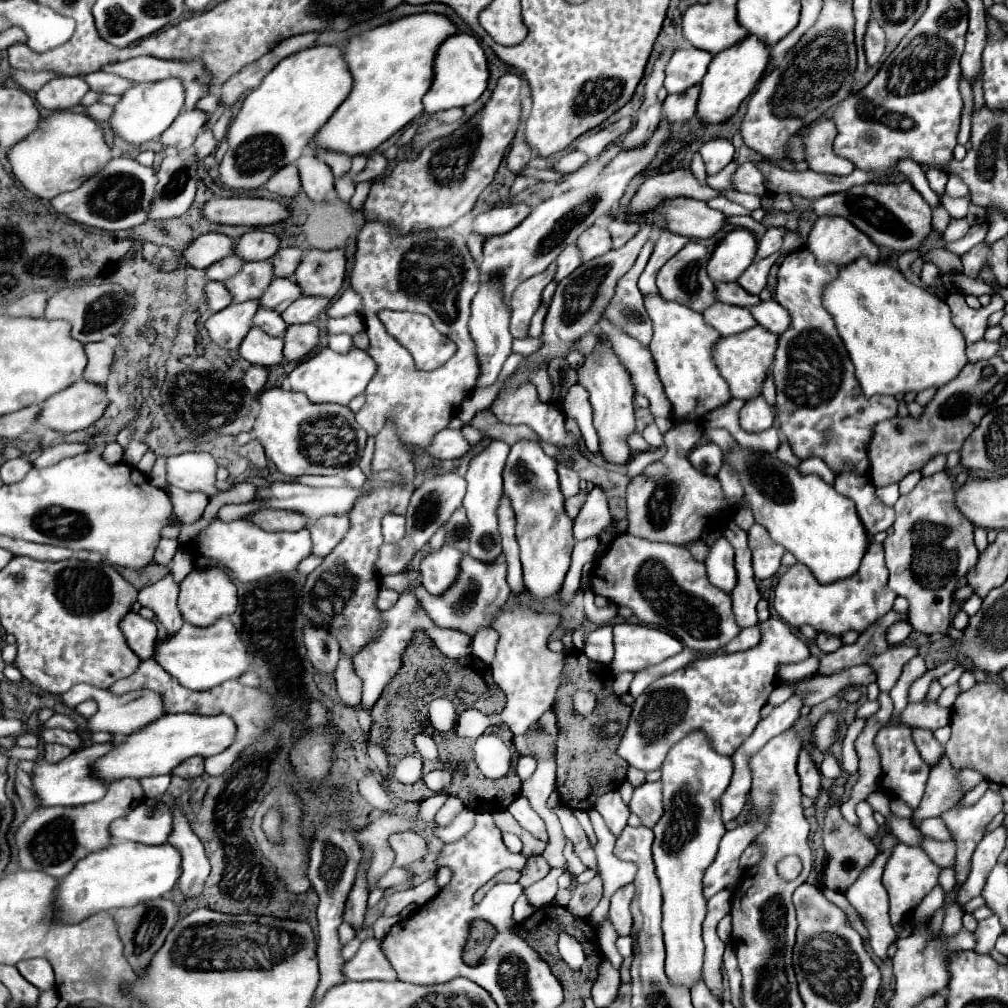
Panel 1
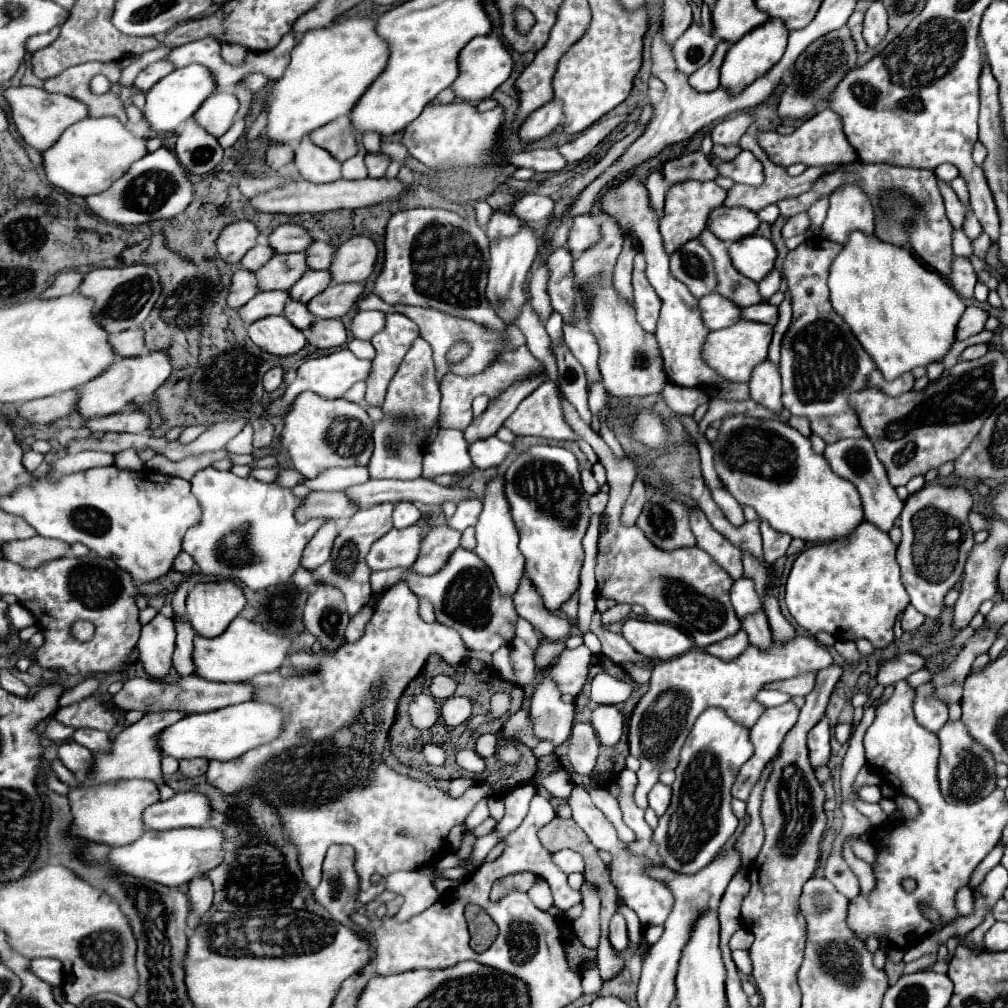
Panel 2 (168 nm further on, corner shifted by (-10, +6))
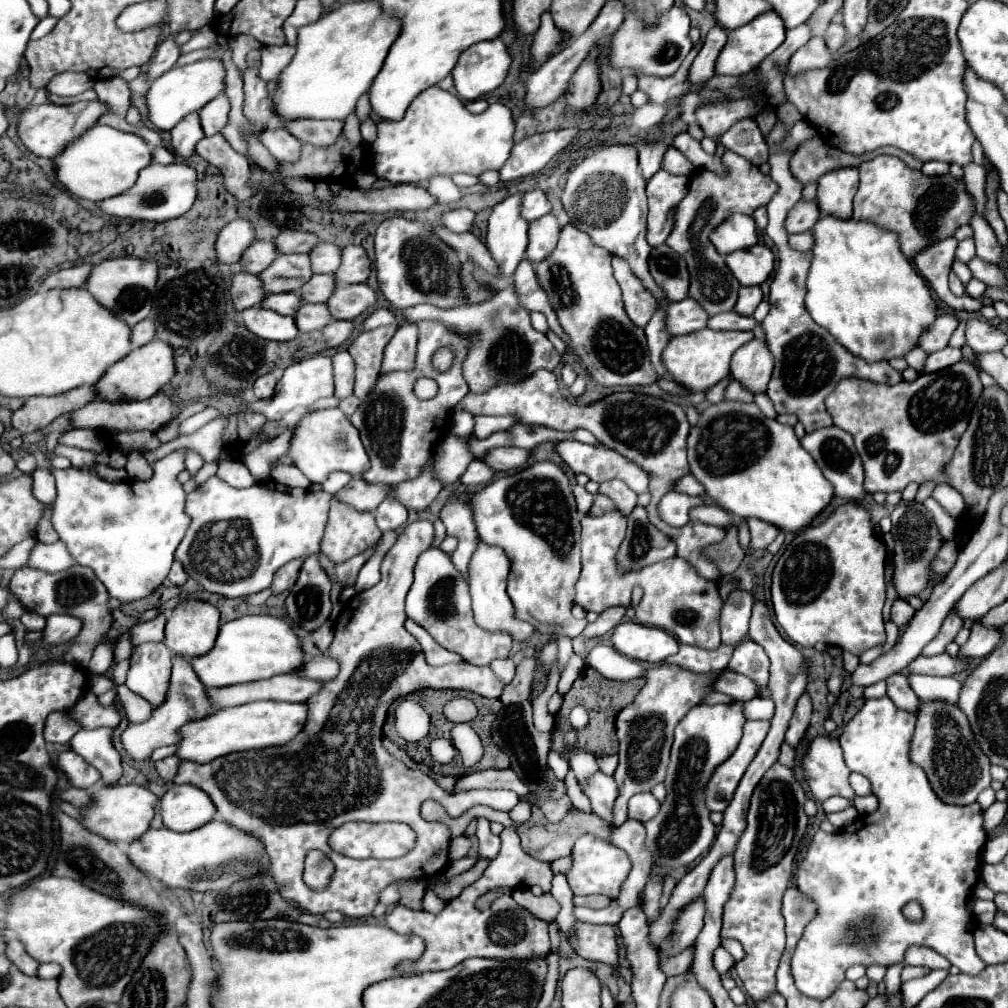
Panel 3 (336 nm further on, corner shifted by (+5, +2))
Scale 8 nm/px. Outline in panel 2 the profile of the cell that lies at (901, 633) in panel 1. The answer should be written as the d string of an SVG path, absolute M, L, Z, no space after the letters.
M907 605L907 609L903 611L903 619L901 619L903 631L915 631L915 629L919 629L923 623L925 623L925 617L923 617L913 605Z

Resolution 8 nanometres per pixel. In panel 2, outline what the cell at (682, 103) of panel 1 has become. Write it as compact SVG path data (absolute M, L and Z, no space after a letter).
M721 41L715 55L701 69L697 69L693 75L689 75L689 85L695 91L705 93L705 91L715 91L719 87L719 67L723 63L727 49L729 49L729 45L725 41Z

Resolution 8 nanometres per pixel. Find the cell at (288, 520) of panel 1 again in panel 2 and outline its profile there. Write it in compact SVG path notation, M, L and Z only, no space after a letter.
M313 491L303 499L303 505L295 511L295 519L299 523L315 519L315 517L349 519L355 511L357 511L357 507L343 493Z

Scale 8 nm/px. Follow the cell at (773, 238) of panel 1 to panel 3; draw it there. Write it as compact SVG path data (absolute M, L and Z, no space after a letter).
M800 199L788 213L786 217L786 231L788 233L804 233L808 229L814 227L814 223L820 219L820 209L816 199L812 201L804 201Z

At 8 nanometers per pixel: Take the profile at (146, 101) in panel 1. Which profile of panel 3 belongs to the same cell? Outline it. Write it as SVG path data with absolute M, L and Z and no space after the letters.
M212 57L210 59L200 59L200 61L196 61L192 65L186 65L186 67L170 69L168 73L160 75L152 83L152 87L146 95L150 121L154 123L154 127L158 131L170 131L186 115L190 115L194 111L200 111L206 103L210 103L216 95L220 95L226 87L224 77L226 77L226 71L224 71L222 61L212 59Z

